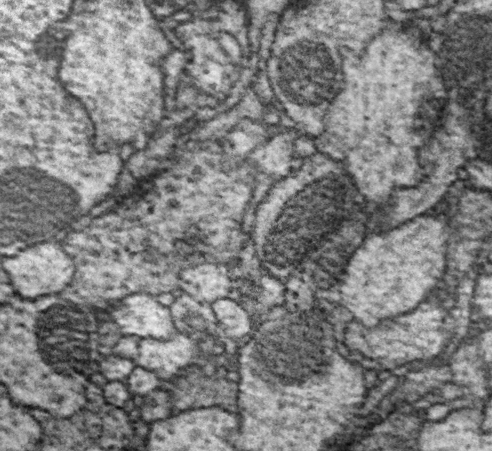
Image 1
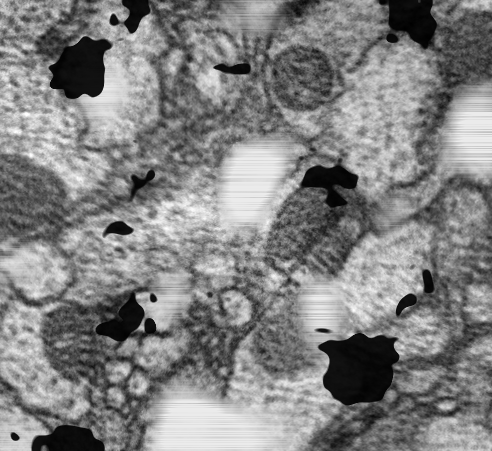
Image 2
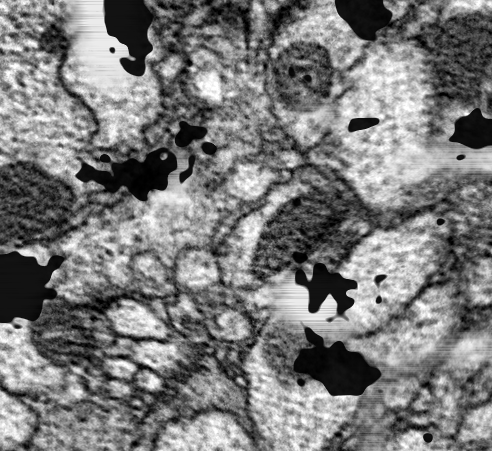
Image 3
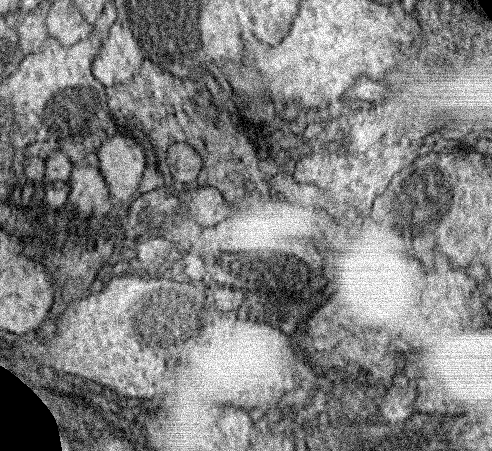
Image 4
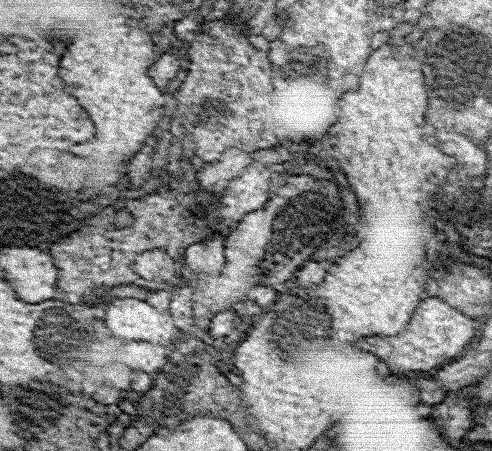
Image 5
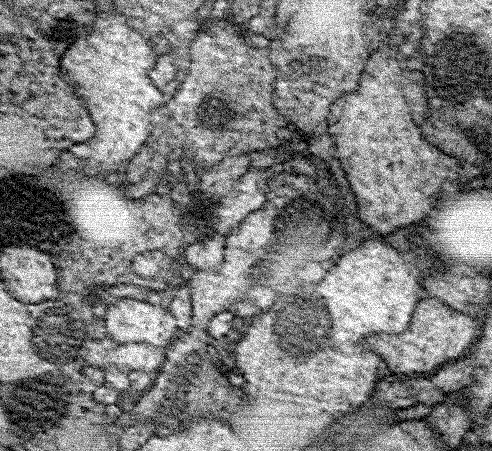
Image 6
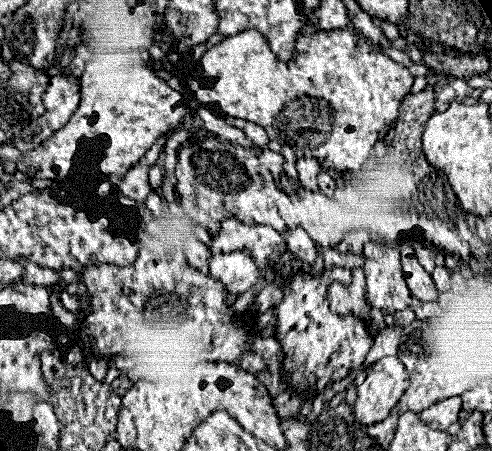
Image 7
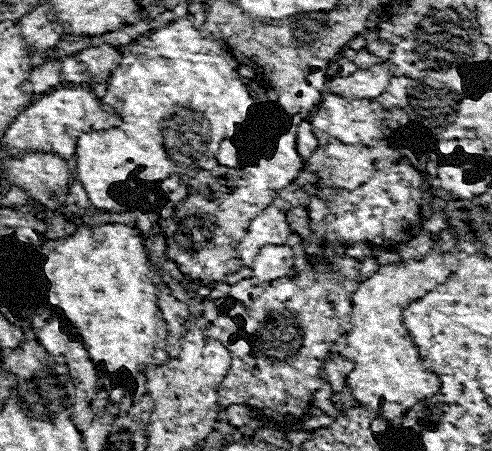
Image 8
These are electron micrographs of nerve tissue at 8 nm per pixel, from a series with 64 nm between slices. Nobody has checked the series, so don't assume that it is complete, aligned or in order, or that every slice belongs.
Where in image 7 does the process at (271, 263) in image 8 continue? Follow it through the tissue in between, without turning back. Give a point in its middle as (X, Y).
(239, 273)

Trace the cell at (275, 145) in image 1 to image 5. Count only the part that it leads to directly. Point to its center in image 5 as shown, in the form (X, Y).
(250, 193)

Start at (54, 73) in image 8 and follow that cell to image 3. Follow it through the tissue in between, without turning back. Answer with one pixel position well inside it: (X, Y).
(468, 354)

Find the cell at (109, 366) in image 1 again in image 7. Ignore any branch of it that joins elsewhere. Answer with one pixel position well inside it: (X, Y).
(441, 276)

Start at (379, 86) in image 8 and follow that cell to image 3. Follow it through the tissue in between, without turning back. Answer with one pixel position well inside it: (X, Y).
(159, 357)

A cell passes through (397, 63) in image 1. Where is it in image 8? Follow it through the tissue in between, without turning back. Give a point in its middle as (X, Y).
(99, 280)

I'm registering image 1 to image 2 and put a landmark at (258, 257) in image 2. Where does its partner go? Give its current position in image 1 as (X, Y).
(251, 265)

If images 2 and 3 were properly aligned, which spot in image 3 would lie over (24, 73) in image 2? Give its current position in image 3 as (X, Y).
(28, 72)

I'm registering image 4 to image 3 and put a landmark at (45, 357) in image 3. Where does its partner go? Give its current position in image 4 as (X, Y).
(42, 108)

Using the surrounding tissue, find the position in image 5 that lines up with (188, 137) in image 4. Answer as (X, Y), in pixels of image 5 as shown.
(135, 249)

